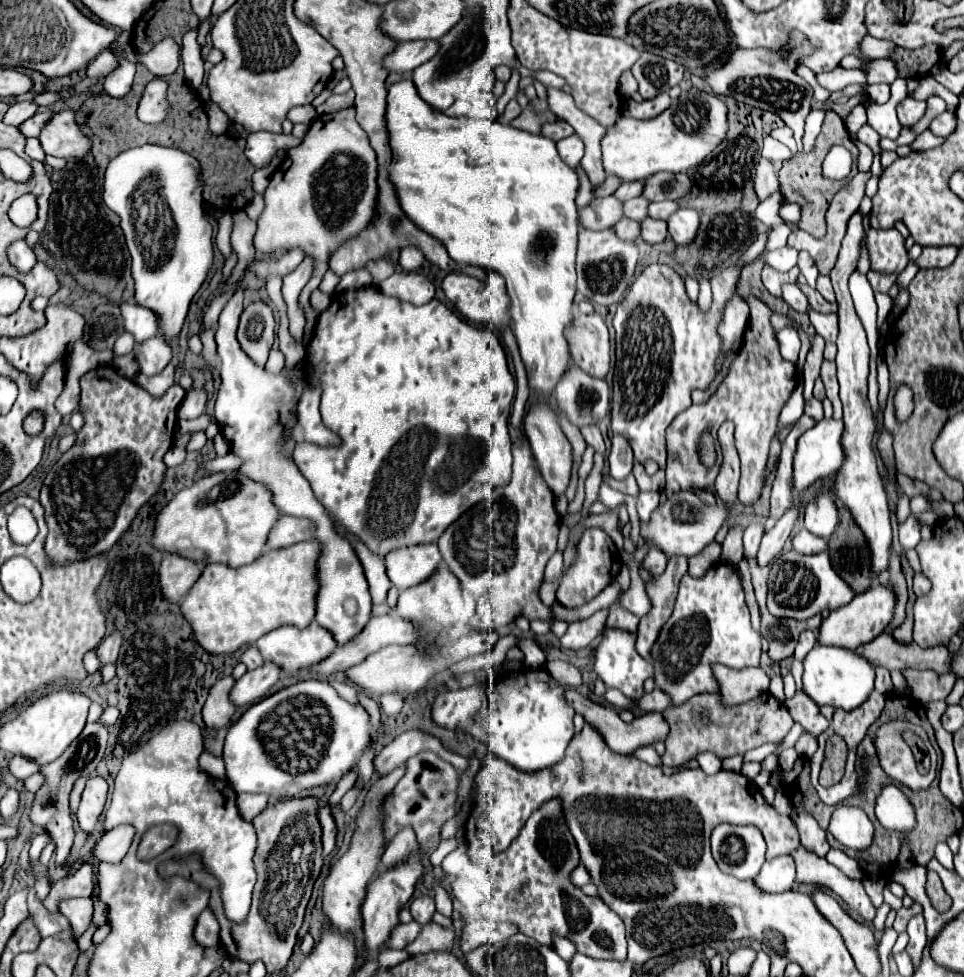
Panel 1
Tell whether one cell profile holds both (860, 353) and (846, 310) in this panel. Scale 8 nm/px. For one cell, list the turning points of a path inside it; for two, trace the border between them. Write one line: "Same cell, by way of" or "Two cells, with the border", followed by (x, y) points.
Same cell, by way of (858, 331)

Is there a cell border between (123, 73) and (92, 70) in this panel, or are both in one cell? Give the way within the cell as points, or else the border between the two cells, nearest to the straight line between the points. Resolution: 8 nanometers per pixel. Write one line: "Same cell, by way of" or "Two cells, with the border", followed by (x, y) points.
Two cells, with the border (100, 80), (103, 80), (111, 71), (115, 70), (115, 67), (117, 67), (118, 63), (116, 54)

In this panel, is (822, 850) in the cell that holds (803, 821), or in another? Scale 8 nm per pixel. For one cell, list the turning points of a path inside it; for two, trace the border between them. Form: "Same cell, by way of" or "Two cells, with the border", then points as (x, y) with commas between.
Same cell, by way of (811, 835)

